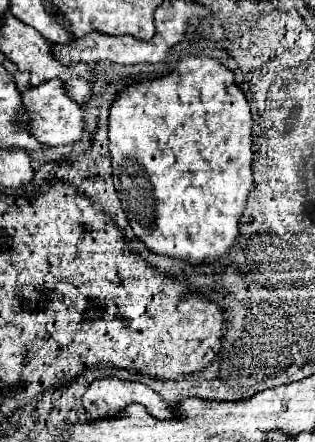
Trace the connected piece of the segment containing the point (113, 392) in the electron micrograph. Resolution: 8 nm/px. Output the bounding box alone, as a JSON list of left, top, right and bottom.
[82,378,172,420]

